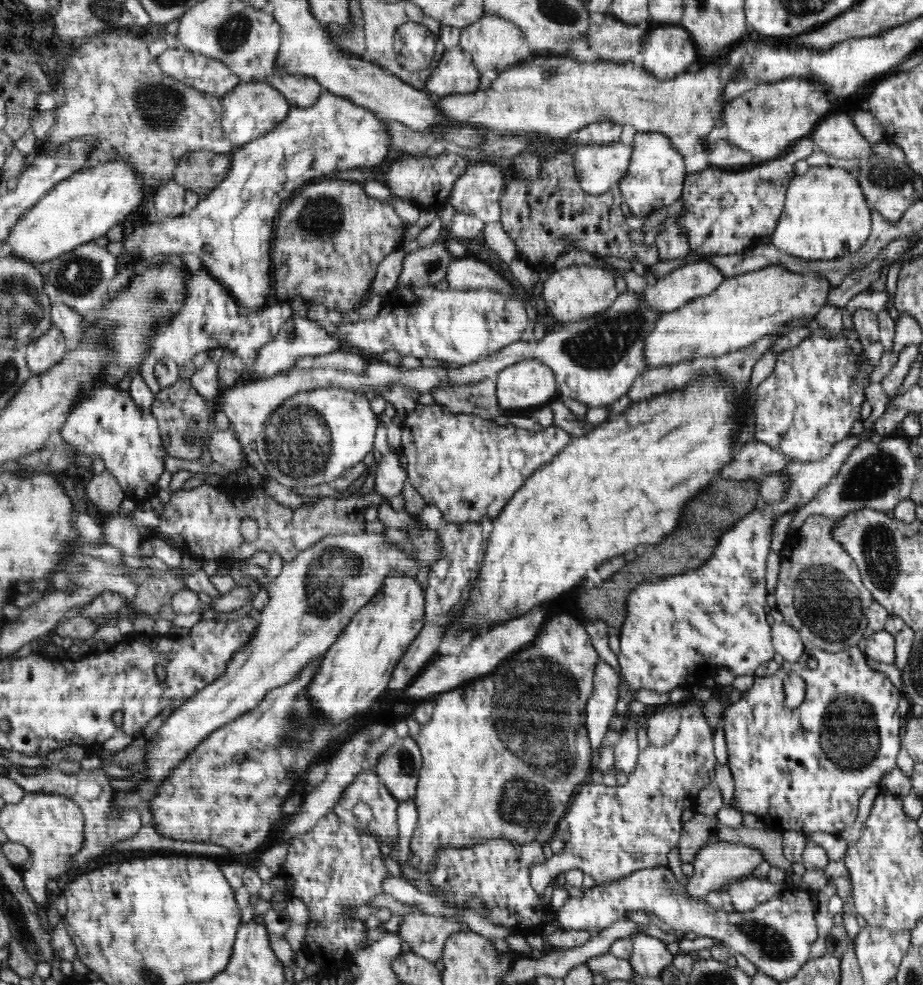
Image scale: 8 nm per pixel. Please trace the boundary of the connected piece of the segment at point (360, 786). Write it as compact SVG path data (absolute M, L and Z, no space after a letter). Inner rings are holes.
M360 773L356 778L349 783L344 789L340 801L337 802L332 812L335 813L343 823L362 831L364 834L372 834L376 836L385 847L393 844L398 838L398 824L397 824L397 808L400 804L390 791L381 782L379 776L376 774ZM357 804L366 804L372 811L372 819L370 822L360 822L358 816L354 814L354 807Z

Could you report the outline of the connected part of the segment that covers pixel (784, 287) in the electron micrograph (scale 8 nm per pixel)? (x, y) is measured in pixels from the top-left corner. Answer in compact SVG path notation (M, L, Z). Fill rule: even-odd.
M766 266L760 270L725 278L712 294L691 300L674 312L664 313L664 316L656 321L656 326L652 328L644 344L644 359L648 363L648 369L691 362L700 358L718 359L744 349L758 339L773 335L779 326L785 325L786 321L814 317L827 304L827 294L832 287L834 286L831 286L826 278L804 276L798 272L790 272L783 266Z

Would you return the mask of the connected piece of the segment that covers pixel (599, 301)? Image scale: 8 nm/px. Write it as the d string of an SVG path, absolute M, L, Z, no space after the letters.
M583 264L555 270L542 283L542 298L549 312L560 322L578 322L604 312L614 304L618 294L620 292L616 290L614 275L607 268Z

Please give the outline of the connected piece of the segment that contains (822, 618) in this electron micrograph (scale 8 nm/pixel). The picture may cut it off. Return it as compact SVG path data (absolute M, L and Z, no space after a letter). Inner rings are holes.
M810 515L800 528L790 534L780 552L783 565L775 588L776 607L784 616L784 623L795 628L805 648L820 648L826 652L842 652L848 646L857 646L867 627L867 612L873 604L870 591L863 585L852 557L831 537L831 530L843 519Z

